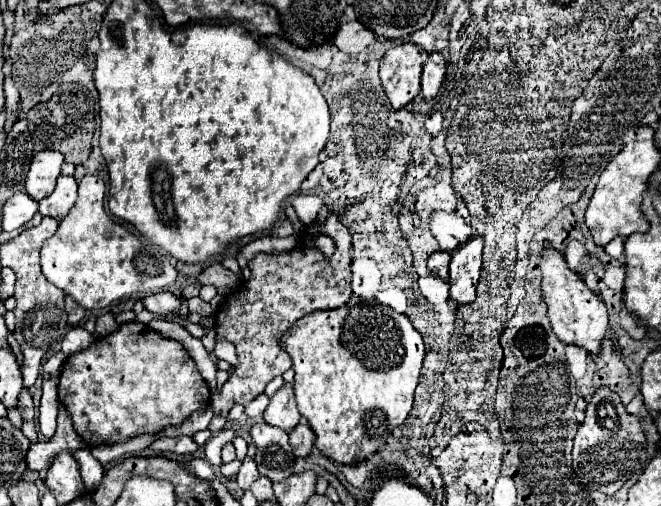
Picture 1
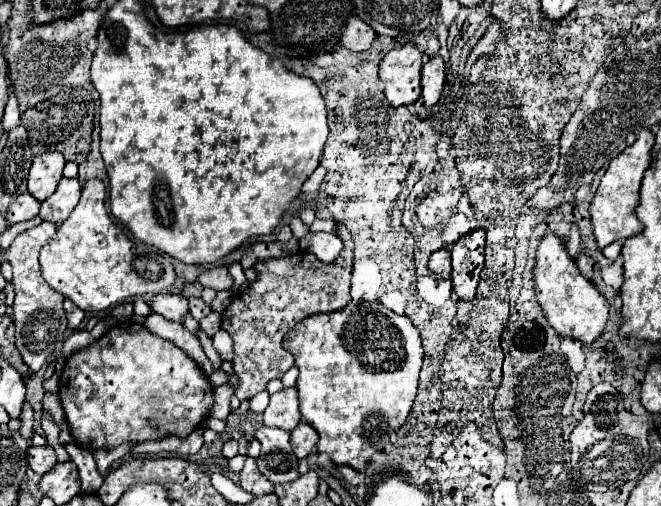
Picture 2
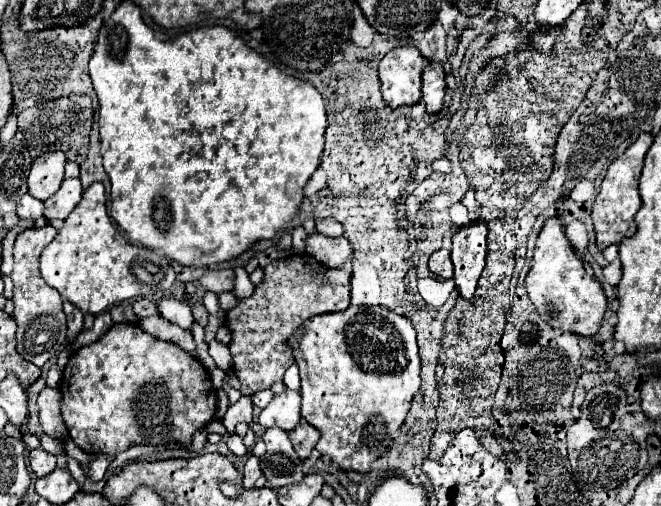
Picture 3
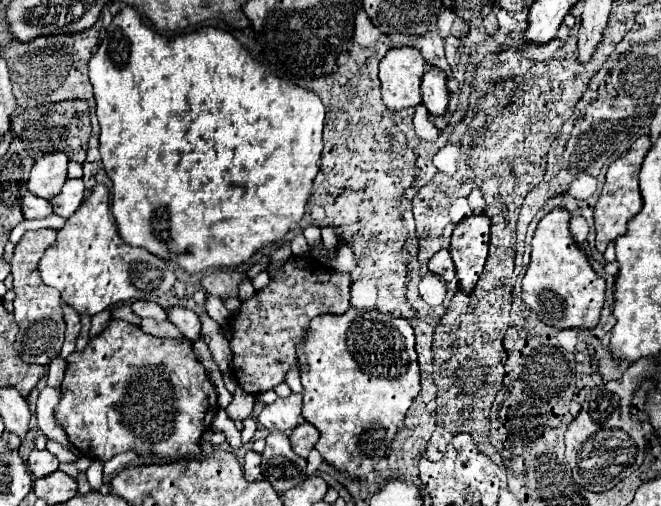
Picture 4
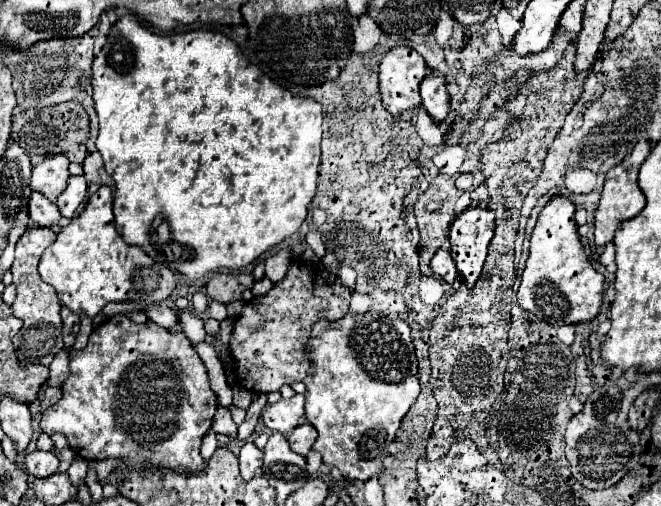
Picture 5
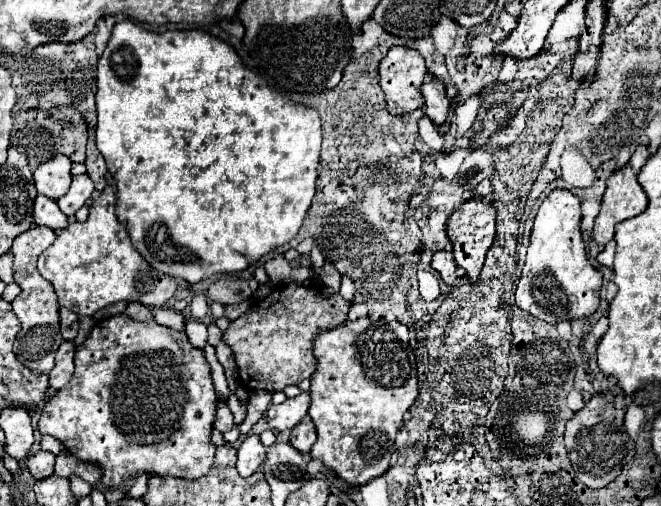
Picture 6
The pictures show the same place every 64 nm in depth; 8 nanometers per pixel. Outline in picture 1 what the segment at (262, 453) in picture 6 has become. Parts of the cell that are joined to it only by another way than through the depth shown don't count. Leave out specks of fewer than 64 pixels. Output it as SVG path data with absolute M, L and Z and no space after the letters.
M244 458L242 460L242 466L240 466L240 472L238 472L238 486L242 488L242 490L250 490L250 484L258 478L260 474L258 474L258 470L256 470L256 462L252 460L252 458Z

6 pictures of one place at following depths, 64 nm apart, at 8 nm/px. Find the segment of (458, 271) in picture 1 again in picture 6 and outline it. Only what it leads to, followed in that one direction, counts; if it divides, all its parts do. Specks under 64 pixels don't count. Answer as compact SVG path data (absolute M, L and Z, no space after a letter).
M472 198L468 202L462 202L454 214L448 218L448 238L454 246L454 260L460 268L466 270L468 280L474 284L480 276L482 264L484 264L484 256L488 252L488 248L492 246L494 240L494 226L496 226L496 210L492 204L484 204L480 198Z

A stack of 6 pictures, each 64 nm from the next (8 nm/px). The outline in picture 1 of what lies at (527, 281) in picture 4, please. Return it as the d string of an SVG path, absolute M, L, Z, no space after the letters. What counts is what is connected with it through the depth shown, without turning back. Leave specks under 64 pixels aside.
M550 246L544 250L540 270L542 270L542 292L544 292L544 302L548 304L548 318L552 324L552 332L558 336L560 342L582 346L586 352L598 356L602 340L608 330L606 304L584 284L584 280L576 272L572 272L566 266L566 260L558 250Z

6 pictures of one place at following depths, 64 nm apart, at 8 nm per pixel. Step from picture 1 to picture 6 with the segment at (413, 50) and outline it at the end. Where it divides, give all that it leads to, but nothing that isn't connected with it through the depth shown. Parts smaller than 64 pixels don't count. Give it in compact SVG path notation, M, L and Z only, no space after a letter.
M404 46L388 50L380 62L380 88L390 114L406 114L424 106L420 86L426 76L424 58Z

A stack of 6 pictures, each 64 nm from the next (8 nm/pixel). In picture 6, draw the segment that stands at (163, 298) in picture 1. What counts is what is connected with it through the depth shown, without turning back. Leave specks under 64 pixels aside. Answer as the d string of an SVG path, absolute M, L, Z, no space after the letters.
M186 318L184 332L188 334L188 340L190 340L192 346L196 346L196 348L204 348L204 346L206 346L206 338L208 338L206 324L196 322L196 320L192 320L192 318Z

